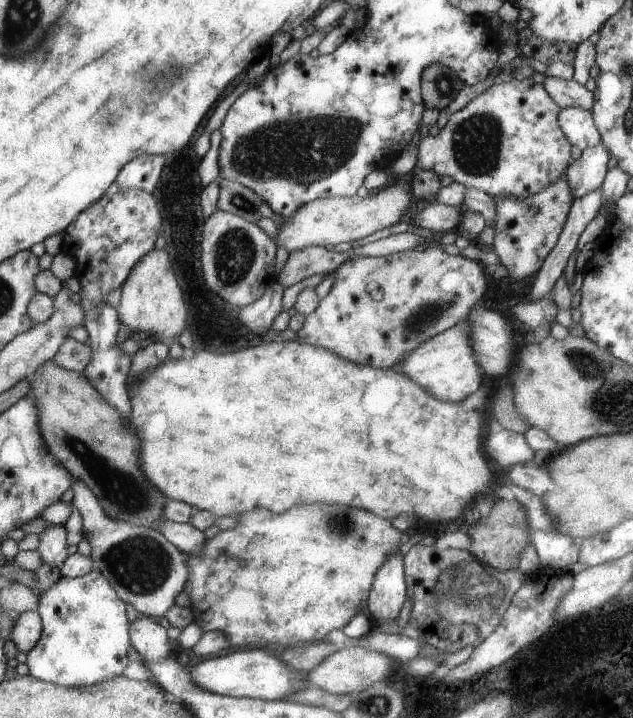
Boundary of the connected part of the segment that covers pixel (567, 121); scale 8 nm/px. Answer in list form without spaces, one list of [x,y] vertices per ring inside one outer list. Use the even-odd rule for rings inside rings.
[[[582,106],[562,108],[559,113],[559,126],[572,146],[584,151],[590,146],[597,146],[602,141],[599,128],[596,127],[594,112]]]

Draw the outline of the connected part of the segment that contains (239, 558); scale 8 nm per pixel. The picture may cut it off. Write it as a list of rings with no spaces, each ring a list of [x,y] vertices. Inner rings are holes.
[[[300,504],[300,506],[294,506],[292,510],[286,510],[284,514],[274,514],[270,510],[252,510],[248,514],[244,512],[242,516],[238,516],[238,520],[234,529],[223,530],[214,538],[207,539],[205,548],[200,555],[187,557],[190,577],[188,577],[188,582],[184,585],[183,590],[188,593],[193,620],[202,627],[204,633],[219,630],[228,637],[231,645],[252,646],[252,648],[272,647],[276,651],[282,651],[284,646],[294,646],[298,642],[322,641],[325,640],[329,632],[336,630],[336,628],[343,629],[353,616],[359,614],[358,608],[366,606],[375,576],[387,558],[396,553],[400,546],[408,542],[411,537],[392,527],[392,523],[388,520],[382,520],[380,516],[372,514],[372,511],[366,512],[365,510],[356,510],[356,508],[348,508],[348,506],[336,506],[336,504]]]

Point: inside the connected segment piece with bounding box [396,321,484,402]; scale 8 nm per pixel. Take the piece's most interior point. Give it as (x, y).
(446, 365)

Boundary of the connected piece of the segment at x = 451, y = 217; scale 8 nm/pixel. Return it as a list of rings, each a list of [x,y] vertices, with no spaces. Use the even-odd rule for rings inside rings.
[[[432,203],[413,216],[412,225],[426,228],[426,230],[434,230],[434,232],[447,233],[457,230],[460,226],[462,211],[461,208],[454,208],[442,203]]]

